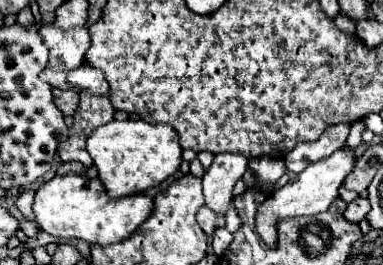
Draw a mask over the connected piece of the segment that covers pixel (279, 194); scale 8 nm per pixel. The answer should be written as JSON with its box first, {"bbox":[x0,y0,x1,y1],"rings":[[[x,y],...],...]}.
{"bbox":[256,148,356,248],"rings":[[[342,148],[342,150],[334,152],[332,156],[310,164],[306,170],[296,174],[296,178],[290,180],[286,186],[274,190],[258,206],[258,212],[256,212],[256,232],[266,242],[266,246],[270,246],[270,248],[278,246],[278,222],[284,220],[286,216],[296,218],[296,216],[314,216],[314,214],[326,212],[328,206],[332,204],[332,200],[338,196],[338,188],[344,182],[346,174],[352,170],[354,160],[356,160],[354,152]]]}

